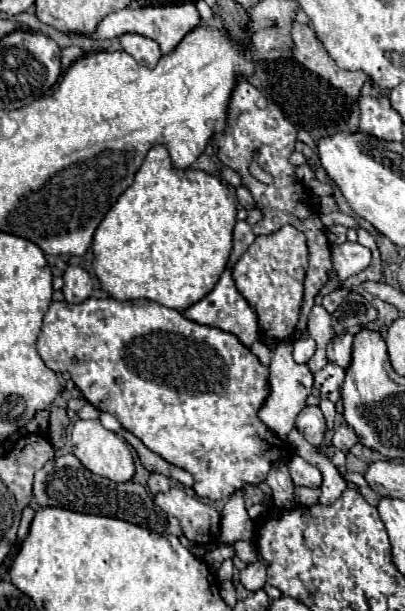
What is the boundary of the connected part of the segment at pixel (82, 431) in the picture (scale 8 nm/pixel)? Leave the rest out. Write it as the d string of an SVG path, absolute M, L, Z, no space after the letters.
M78 419L74 423L74 427L72 427L70 443L72 443L72 451L80 459L80 463L86 469L90 469L94 475L108 477L108 479L112 479L116 483L130 481L134 477L134 459L132 459L132 451L128 447L128 443L120 435L104 429L98 419L94 419L94 421Z

